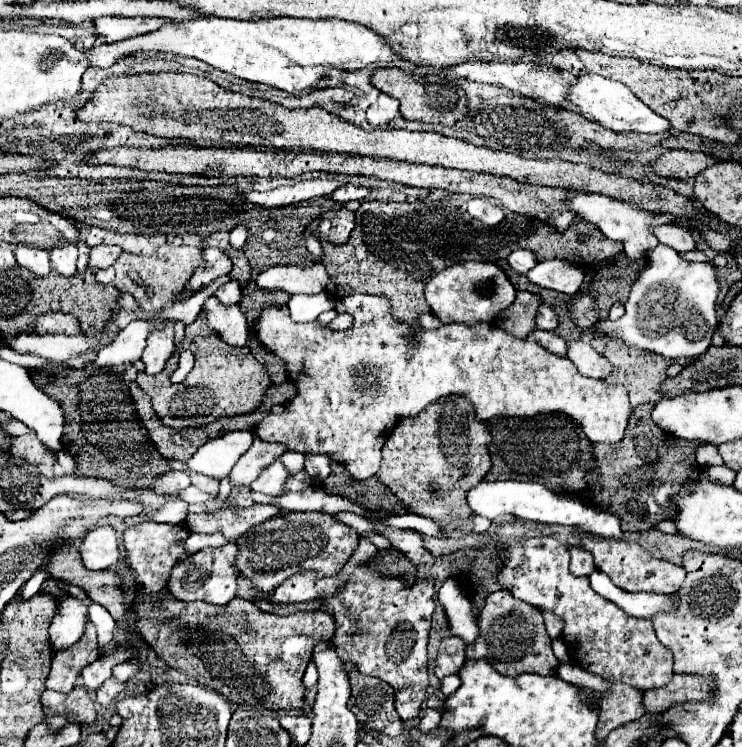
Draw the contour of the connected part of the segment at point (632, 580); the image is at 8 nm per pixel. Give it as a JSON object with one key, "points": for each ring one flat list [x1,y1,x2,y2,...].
{"points":[[592,537,582,539,584,549,588,549,594,555,596,569,606,573,612,583,624,591,652,591,652,593,676,593,686,577,684,567,678,567,668,561,660,561,652,557,640,543,634,541,616,541,616,539,606,539,606,541,594,541]]}

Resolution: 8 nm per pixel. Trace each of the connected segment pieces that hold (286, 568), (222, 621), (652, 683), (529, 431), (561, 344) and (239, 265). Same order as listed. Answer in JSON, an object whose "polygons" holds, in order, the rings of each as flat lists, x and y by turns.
{"polygons":[[[306,511,306,513,290,513,288,517,272,517,256,531,248,531,236,543,240,547,240,555,236,559,236,569,244,573,256,591,270,593,274,591,286,577,302,571,302,569,316,569,320,575,336,575,352,551,360,535,356,529,334,521,326,513]],[[68,547,68,551,60,551,60,555,56,555,56,559,52,559,52,563,48,565,48,573,60,581,84,589,92,601,106,607,114,621,120,621,124,627,132,625,134,617,136,631,154,649,154,653,162,661,166,661,168,667,184,673,198,685,224,695,224,699,234,705,252,705,264,709,300,709,304,705,302,675,310,663,312,643,316,643,316,639,332,639,334,635,332,617,324,611,300,611,282,617,274,613,264,613,252,601,240,597,234,597,226,605,212,605,206,601,184,603,174,599,170,593,148,593,142,585,136,583,124,587,120,575,114,571,88,571,80,559,78,549,74,547]],[[510,537,502,547,502,557,506,557,504,571,500,573,502,587,512,591,524,603,550,611,564,621,562,641,568,647,572,663,602,677,608,685,626,683,634,689,648,691,670,683,674,675,672,655,658,643,652,621,632,619,620,607,600,597,586,577,574,577,568,569,570,555,566,545,554,537]],[[546,413,524,419,490,419,488,429,492,433,490,459,492,467,486,479,520,479,538,481,556,493,574,493,584,489,584,475,592,469,592,443,582,433,580,425,566,415]],[[534,329,532,331,532,339,536,343,540,343,544,349,548,349,550,353,556,353,556,355,564,355,564,349,566,349,566,341,558,335,554,335,552,331,542,331,542,329]],[[232,249,228,251,228,255,230,255,230,259,232,259,230,277,238,279,240,285,242,285,242,289,246,289,246,285,248,285,248,281,250,281,250,277,252,277,252,267,250,267,248,259,244,257,244,253,236,253,236,251,232,251]]]}

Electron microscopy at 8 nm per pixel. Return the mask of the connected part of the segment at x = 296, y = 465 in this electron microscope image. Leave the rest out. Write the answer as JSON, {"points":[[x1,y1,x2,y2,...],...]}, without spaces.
{"points":[[287,451,281,457,280,461,290,474,296,474,304,470,305,457,306,456,304,454,293,451]]}

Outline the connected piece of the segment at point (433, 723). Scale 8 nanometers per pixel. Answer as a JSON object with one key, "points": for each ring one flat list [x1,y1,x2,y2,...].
{"points":[[426,709,426,713,420,719,420,729,430,731,432,727,438,727,440,723,440,711,438,709]]}

